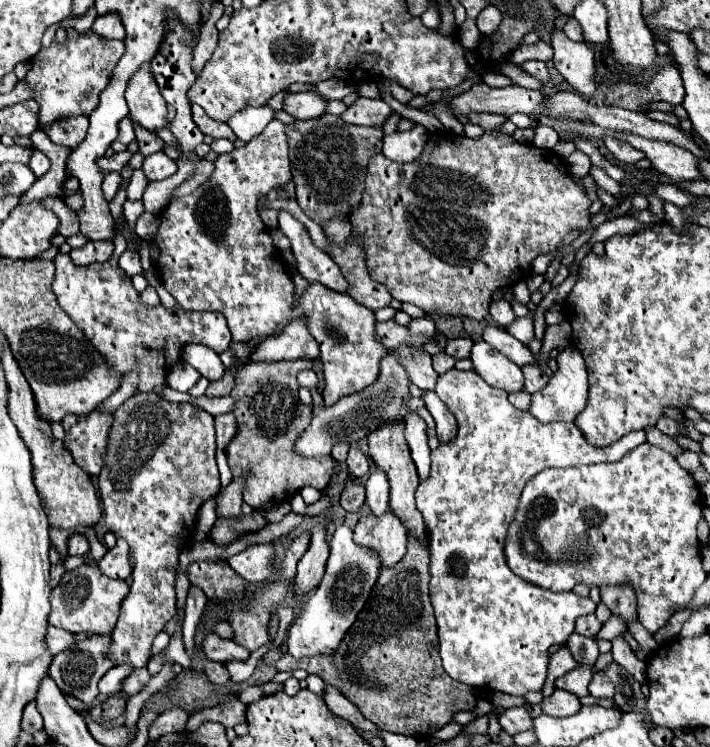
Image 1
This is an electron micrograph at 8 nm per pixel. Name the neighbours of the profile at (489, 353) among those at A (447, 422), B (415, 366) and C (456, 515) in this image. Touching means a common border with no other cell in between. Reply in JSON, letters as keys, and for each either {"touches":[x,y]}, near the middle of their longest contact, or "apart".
{"A":"apart","B":"apart","C":{"touches":[489,383]}}

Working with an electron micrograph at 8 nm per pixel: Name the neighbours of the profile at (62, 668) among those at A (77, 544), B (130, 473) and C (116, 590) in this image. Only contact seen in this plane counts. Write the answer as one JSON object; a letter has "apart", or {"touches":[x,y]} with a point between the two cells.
{"A":"apart","B":{"touches":[108,650]},"C":{"touches":[103,633]}}

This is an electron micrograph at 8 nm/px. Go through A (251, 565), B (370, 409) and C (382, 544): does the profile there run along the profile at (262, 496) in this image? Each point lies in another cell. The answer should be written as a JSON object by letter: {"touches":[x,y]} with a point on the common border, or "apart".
{"A":"apart","B":{"touches":[300,435]},"C":"apart"}

